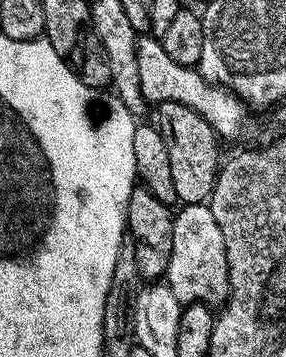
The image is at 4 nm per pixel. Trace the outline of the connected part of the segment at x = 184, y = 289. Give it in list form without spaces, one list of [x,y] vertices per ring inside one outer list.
[[[185,203],[174,212],[173,221],[173,253],[169,257],[165,282],[169,289],[173,289],[173,297],[184,305],[189,303],[205,303],[219,305],[226,300],[231,291],[229,285],[229,265],[225,253],[225,237],[221,233],[221,225],[213,217],[207,203]]]

